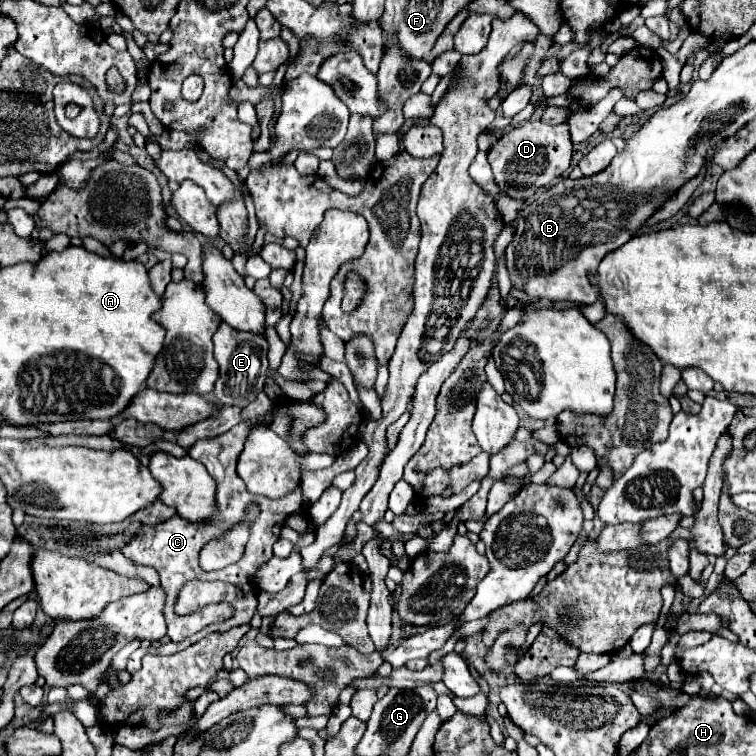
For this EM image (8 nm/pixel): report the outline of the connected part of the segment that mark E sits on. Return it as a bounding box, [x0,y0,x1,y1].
[213,324,267,406]

